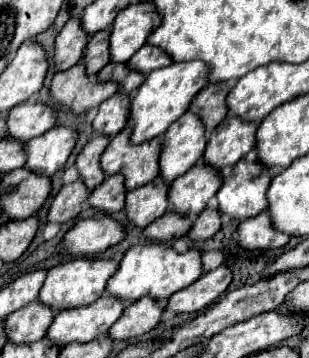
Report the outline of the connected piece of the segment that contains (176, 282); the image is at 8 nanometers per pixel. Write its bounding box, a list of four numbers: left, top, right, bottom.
[106,244,202,304]

